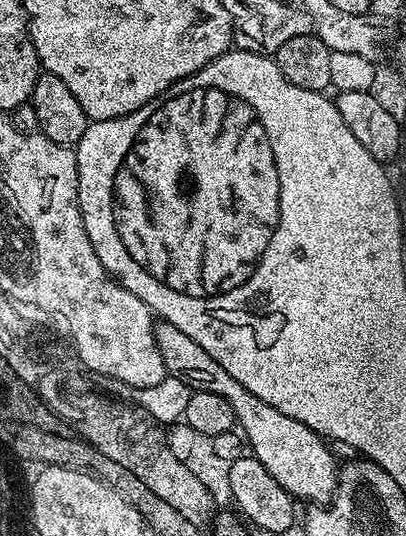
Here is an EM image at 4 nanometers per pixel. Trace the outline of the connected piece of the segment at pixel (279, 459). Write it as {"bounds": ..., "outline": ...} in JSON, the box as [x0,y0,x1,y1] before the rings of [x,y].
{"bounds":[155,320,341,507],"outline":[[[156,320],[155,338],[157,351],[161,351],[161,359],[165,359],[170,376],[179,377],[194,392],[209,391],[209,395],[221,395],[229,402],[229,407],[233,407],[235,424],[245,434],[250,452],[265,467],[265,471],[269,471],[269,475],[285,487],[287,493],[300,502],[311,501],[307,503],[315,507],[323,507],[330,502],[339,485],[341,465],[338,460],[335,462],[332,446],[324,438],[305,427],[305,423],[289,419],[289,415],[277,411],[277,407],[269,407],[269,403],[257,399],[253,391],[245,391],[245,387],[241,387],[241,383],[237,383],[237,379],[233,379],[233,375],[229,375],[229,371],[225,371],[213,355],[209,355],[209,351],[205,351],[205,347],[200,347],[189,339],[189,335],[177,331],[173,323]]]}

